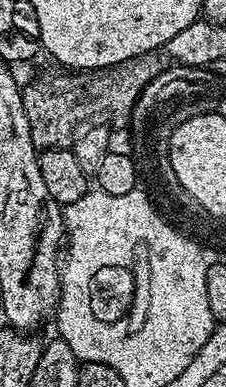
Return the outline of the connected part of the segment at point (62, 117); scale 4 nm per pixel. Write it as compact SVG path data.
M159 50L115 64L112 70L90 70L85 74L67 75L70 76L67 80L46 80L43 84L25 85L22 88L24 114L28 114L35 148L70 148L75 135L74 127L89 116L111 116L116 123L125 125L144 88L167 71L171 64L169 55Z

